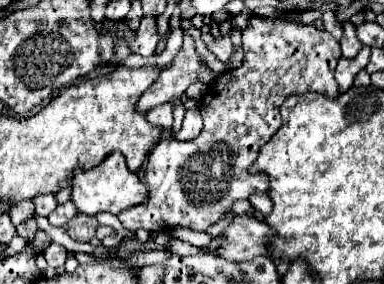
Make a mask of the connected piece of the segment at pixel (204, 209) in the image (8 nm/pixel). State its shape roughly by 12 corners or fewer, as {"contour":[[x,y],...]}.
{"contour":[[251,18],[205,128],[161,138],[127,230],[205,232],[255,192],[259,146],[293,94],[341,94],[339,42]]}

